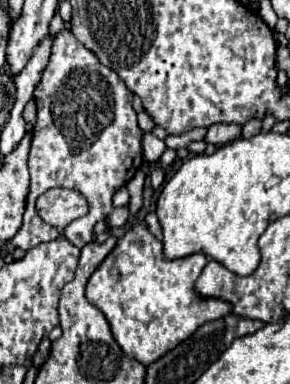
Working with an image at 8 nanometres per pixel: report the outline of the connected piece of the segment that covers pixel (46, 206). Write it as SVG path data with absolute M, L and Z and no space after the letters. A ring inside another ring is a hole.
M52 188L38 198L36 210L44 222L62 230L72 220L82 218L88 212L88 204L86 198L76 190Z

